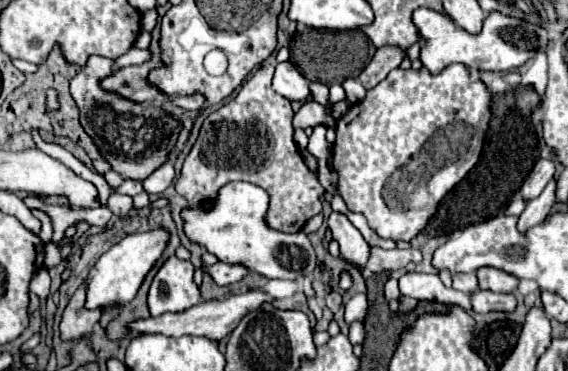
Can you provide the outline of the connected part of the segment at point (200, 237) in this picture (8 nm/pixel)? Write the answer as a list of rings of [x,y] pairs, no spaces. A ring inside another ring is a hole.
[[[230,182],[220,190],[212,210],[190,208],[182,212],[184,230],[190,236],[190,240],[206,246],[206,250],[216,254],[220,260],[214,266],[200,268],[200,278],[204,272],[210,272],[210,276],[218,286],[228,286],[242,280],[250,270],[256,270],[266,278],[282,278],[282,280],[296,280],[300,276],[310,276],[316,270],[318,258],[308,236],[302,230],[294,234],[270,230],[264,222],[266,210],[268,210],[268,194],[260,186],[248,182]]]

